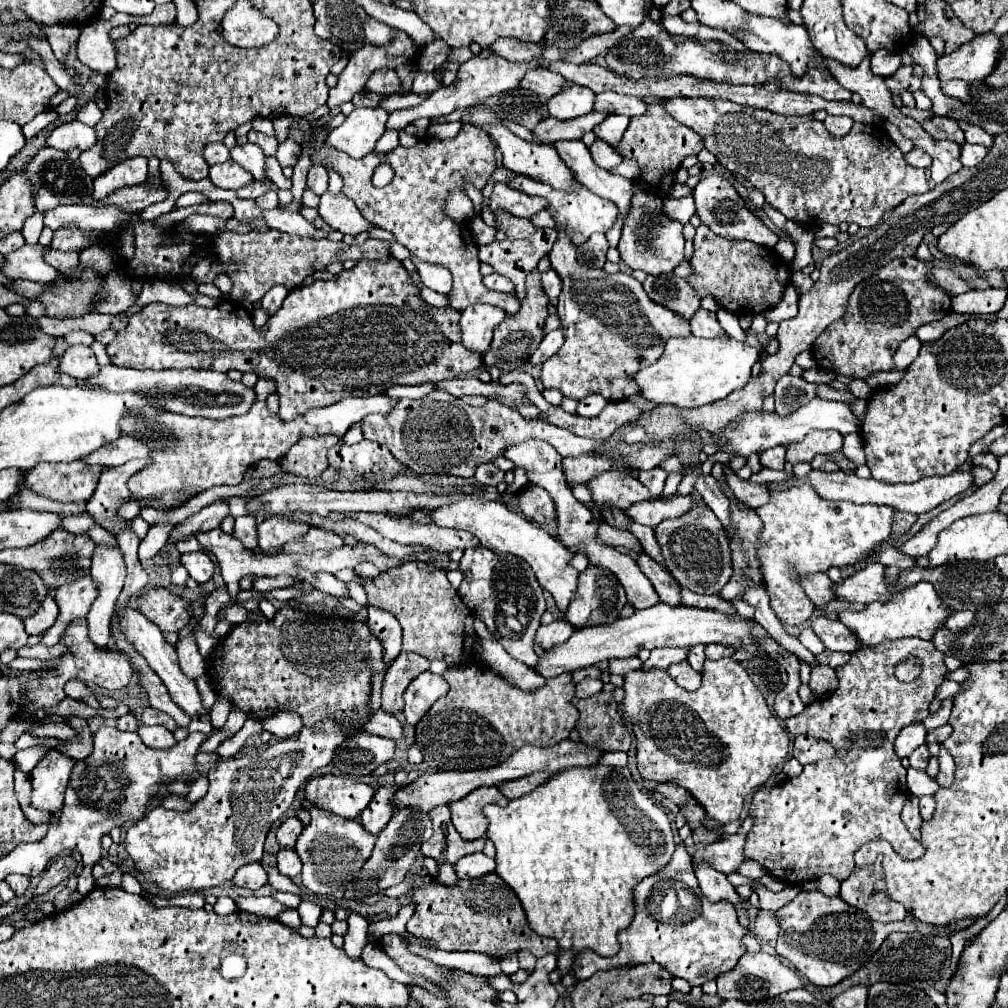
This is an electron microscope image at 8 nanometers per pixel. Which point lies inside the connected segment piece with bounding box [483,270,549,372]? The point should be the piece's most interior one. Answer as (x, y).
(516, 338)

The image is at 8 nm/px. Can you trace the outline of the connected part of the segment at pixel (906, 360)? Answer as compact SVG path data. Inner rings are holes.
M907 338L905 342L901 342L901 346L895 352L895 368L897 370L905 370L919 354L921 342L917 338Z

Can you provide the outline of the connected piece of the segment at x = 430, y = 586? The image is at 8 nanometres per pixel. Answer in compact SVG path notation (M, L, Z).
M405 562L403 566L391 568L379 574L377 578L365 578L365 576L359 576L359 578L363 580L361 586L367 592L369 604L385 608L397 616L403 628L403 650L405 652L415 652L429 660L445 660L447 666L459 666L459 664L467 664L469 660L473 660L475 656L473 648L479 640L473 628L475 616L471 610L467 610L467 606L463 606L463 600L459 598L457 590L449 586L449 580L443 570L427 570L427 566L419 566L417 562Z

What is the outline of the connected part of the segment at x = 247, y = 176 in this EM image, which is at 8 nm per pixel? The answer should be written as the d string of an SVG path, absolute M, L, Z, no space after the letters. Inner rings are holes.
M229 160L229 162L223 162L223 164L211 166L209 168L209 180L217 188L239 190L239 188L247 186L253 178L251 178L251 172L243 170L243 166L239 166L235 160Z

